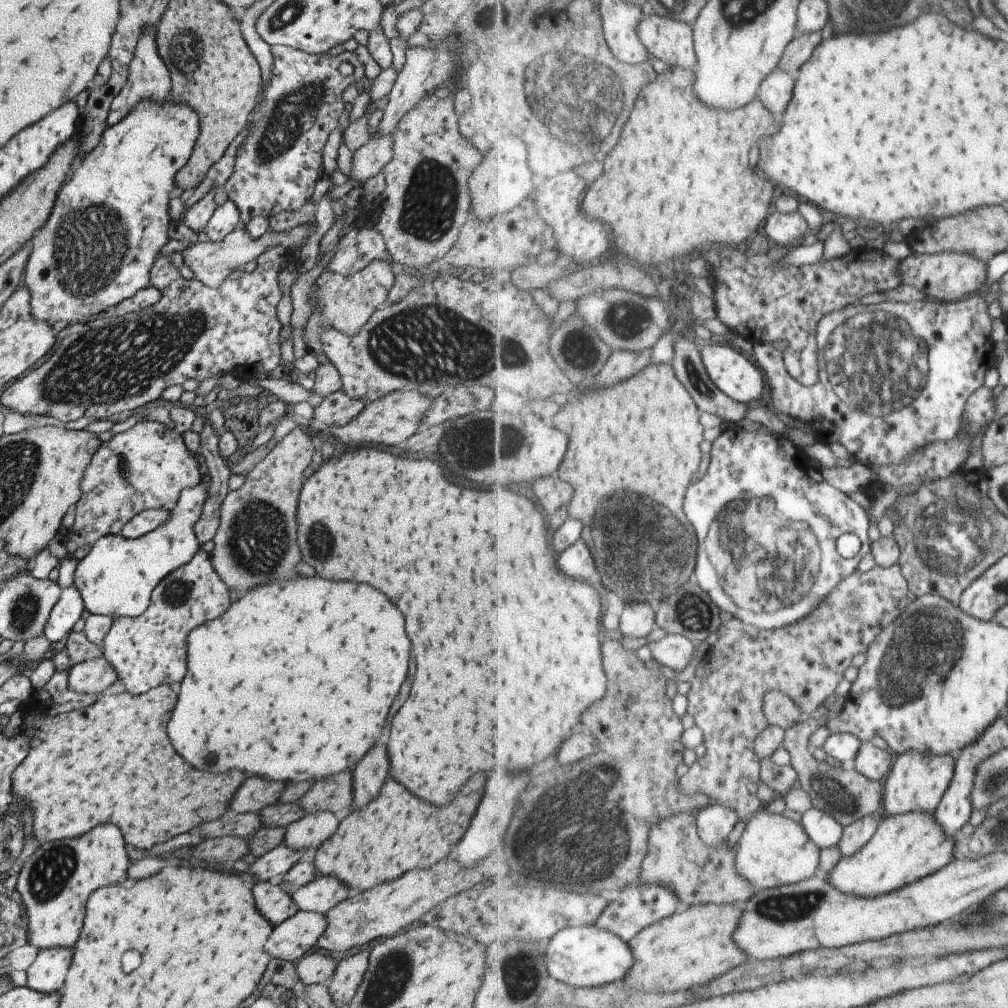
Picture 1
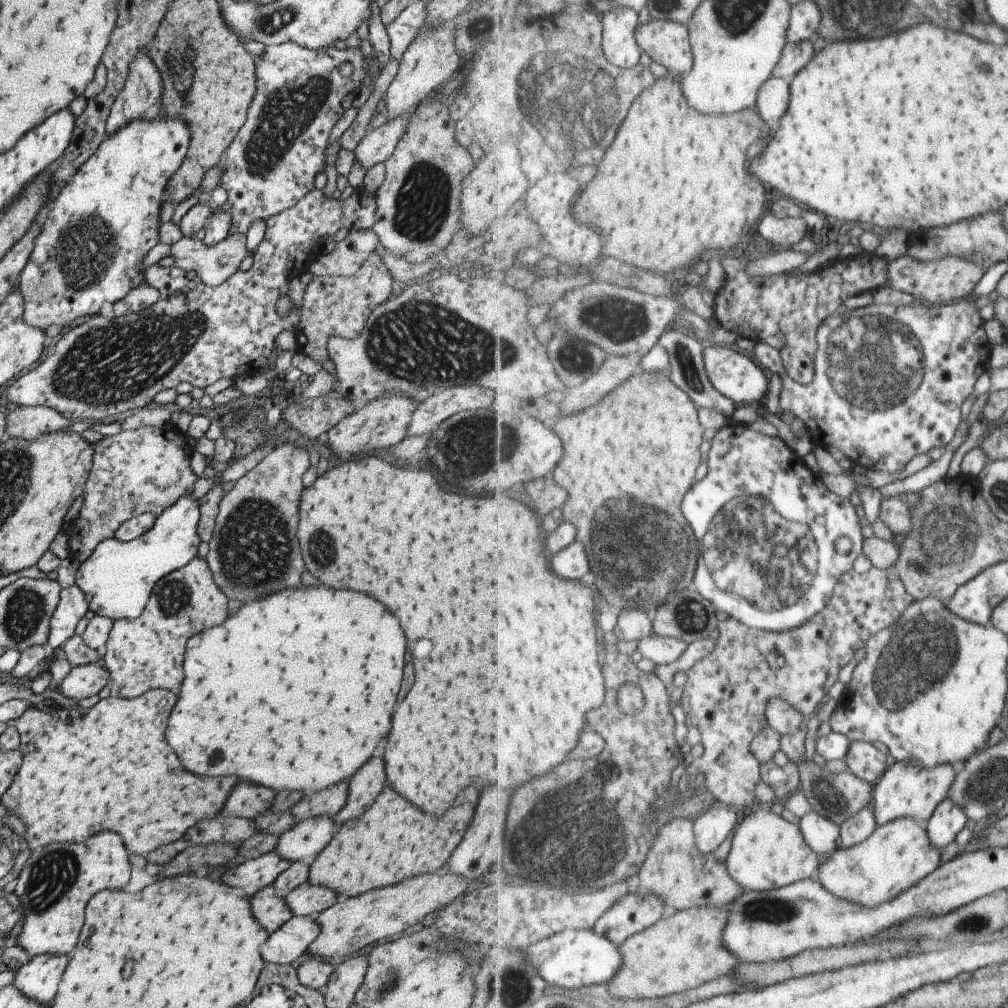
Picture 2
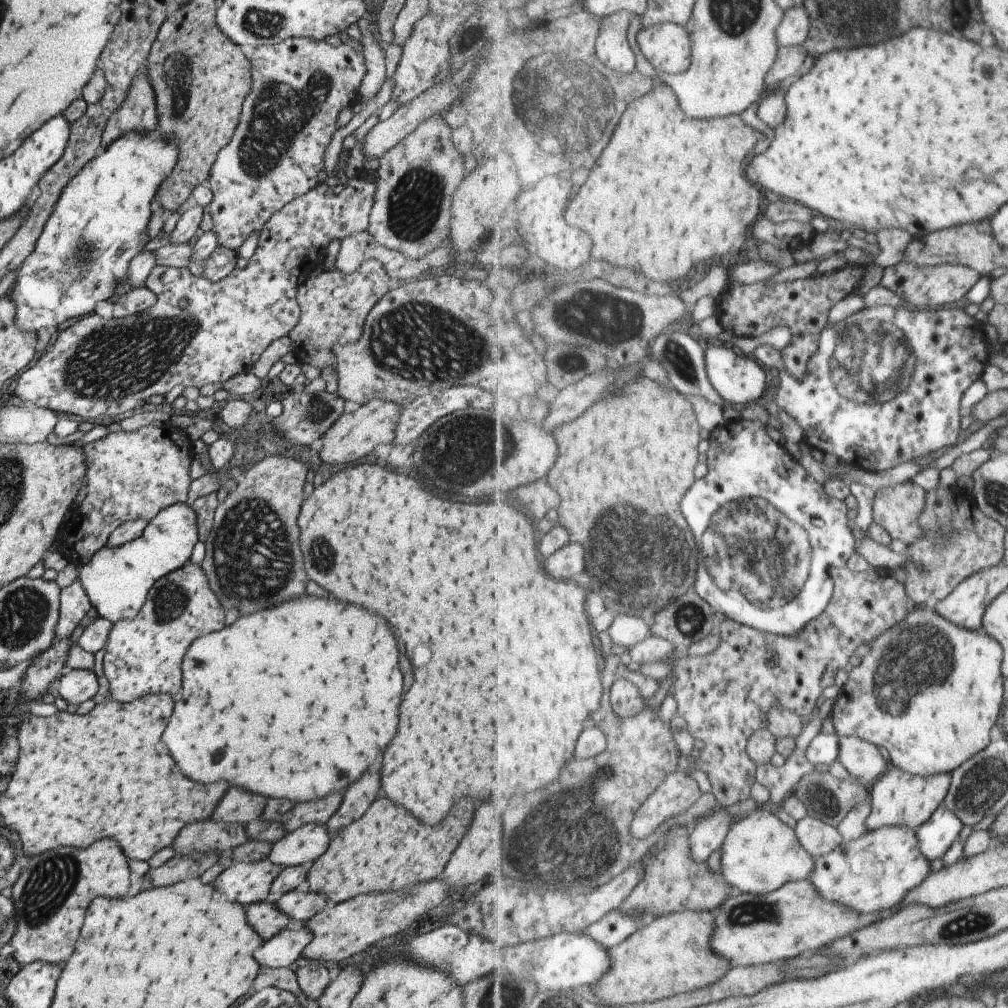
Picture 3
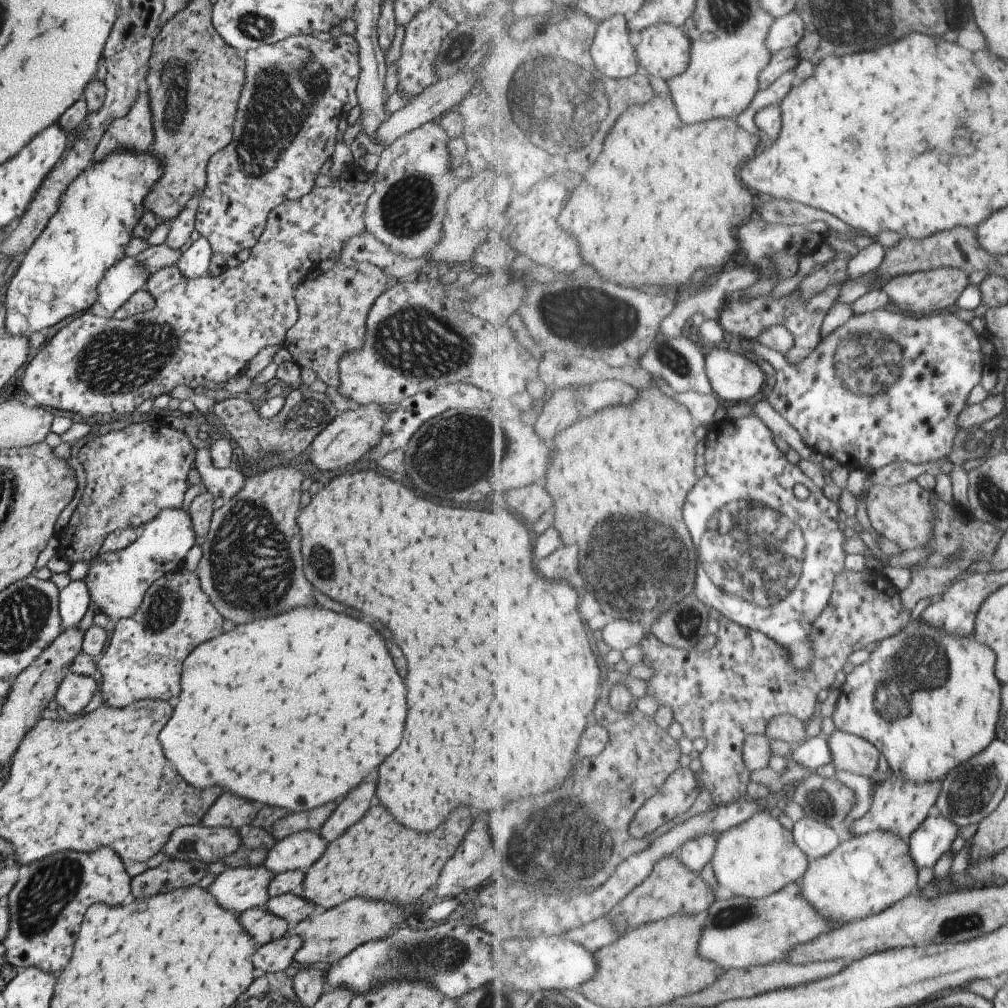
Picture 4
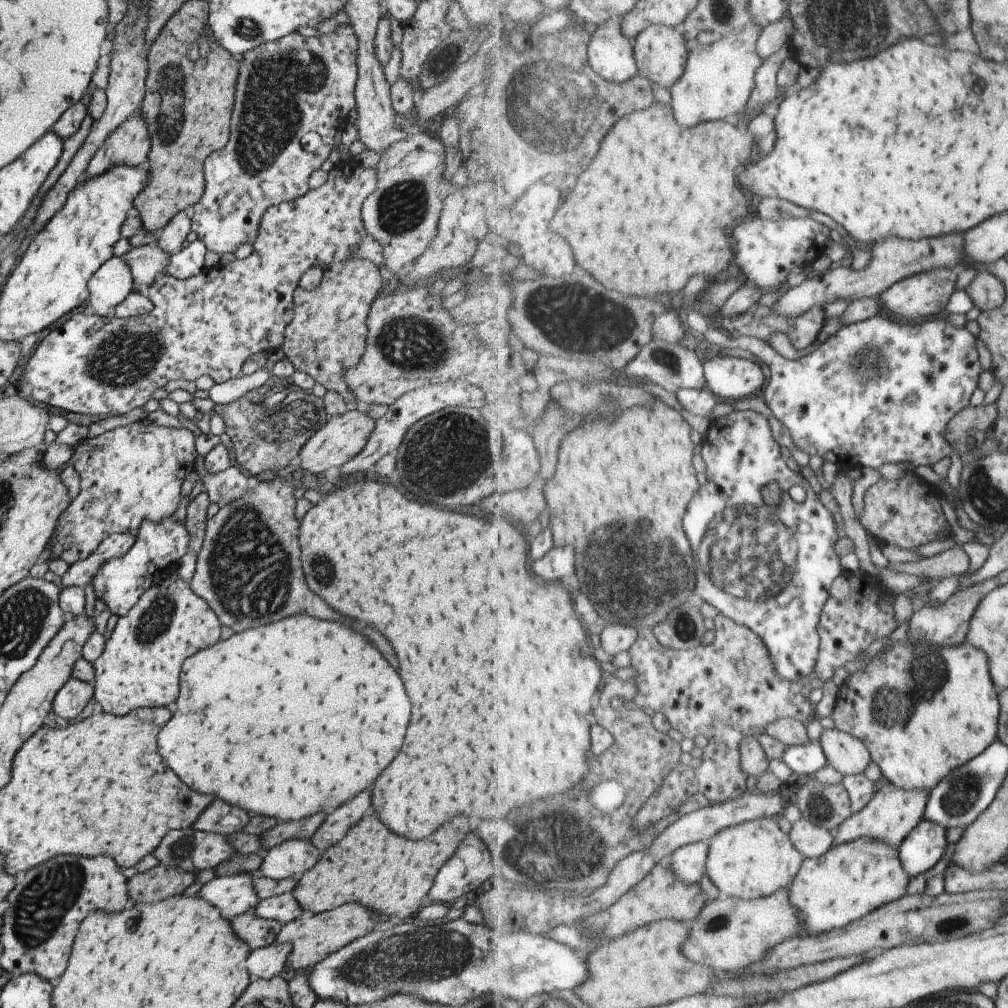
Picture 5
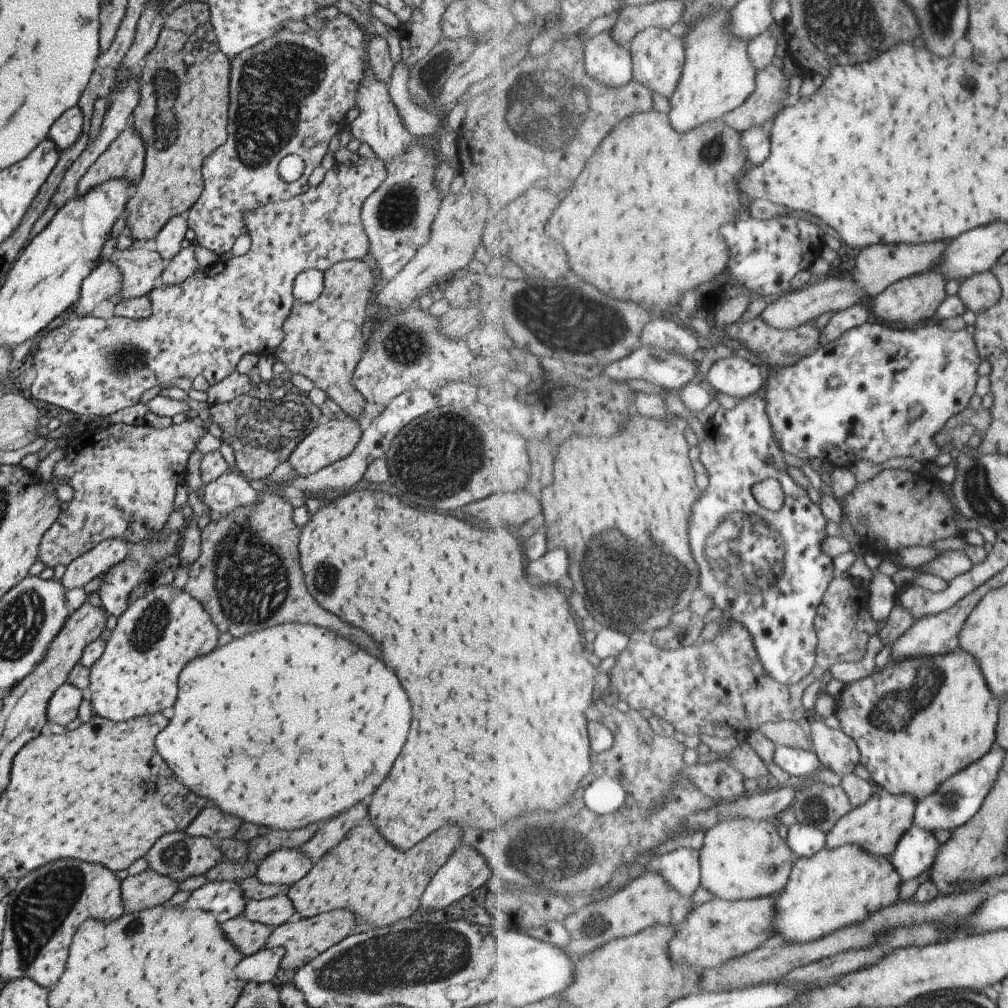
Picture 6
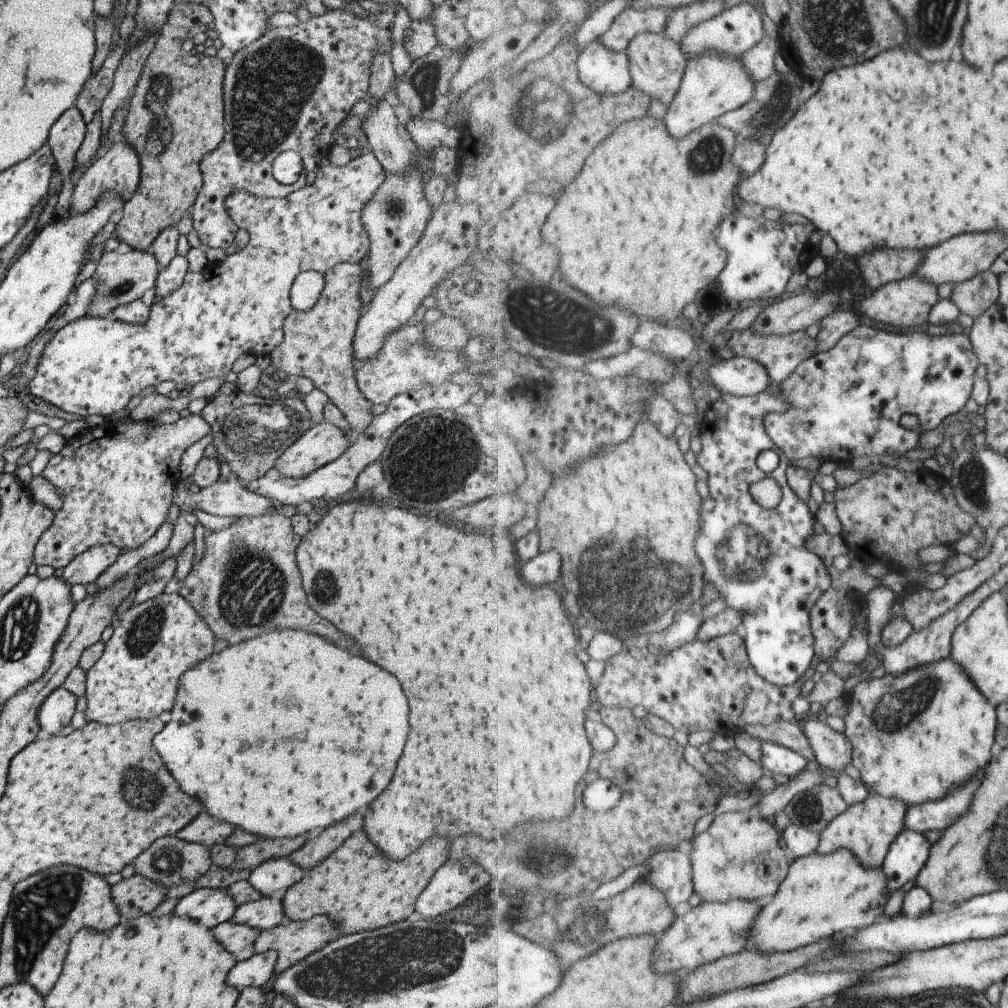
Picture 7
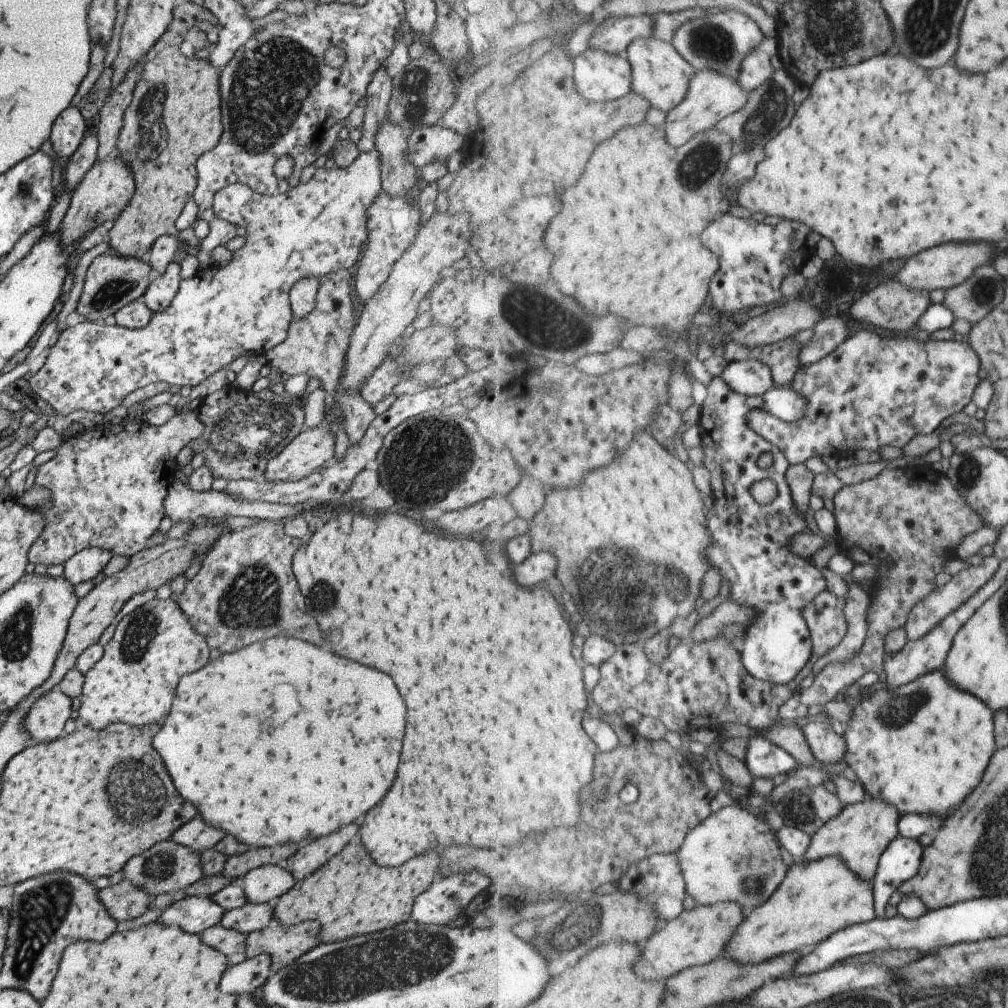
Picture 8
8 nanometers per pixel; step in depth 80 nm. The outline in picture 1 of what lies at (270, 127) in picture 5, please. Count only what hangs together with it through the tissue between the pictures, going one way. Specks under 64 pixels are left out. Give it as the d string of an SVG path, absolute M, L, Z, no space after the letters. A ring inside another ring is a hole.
M271 45L271 56L273 58L273 64L272 69L270 70L269 79L266 82L265 87L263 89L260 88L260 92L258 93L256 99L257 108L253 108L253 111L249 115L249 127L248 129L245 128L246 136L235 151L231 176L229 176L225 184L223 184L227 199L231 200L231 202L235 204L235 208L237 208L237 212L239 212L239 220L241 222L240 226L244 226L254 216L269 218L273 214L278 214L279 212L295 212L295 210L301 208L301 206L303 206L307 200L310 200L310 197L313 194L315 182L317 182L317 178L324 174L321 164L321 152L323 146L326 143L329 132L338 126L339 116L341 116L341 113L344 110L344 103L343 100L341 100L341 94L350 84L361 85L364 80L363 65L357 60L357 55L354 51L343 51L334 57L331 57L325 52L321 52L321 54L308 54L307 52L302 52L301 50L286 45ZM341 62L348 62L351 64L351 66L353 66L353 74L347 77L341 76L338 70Z

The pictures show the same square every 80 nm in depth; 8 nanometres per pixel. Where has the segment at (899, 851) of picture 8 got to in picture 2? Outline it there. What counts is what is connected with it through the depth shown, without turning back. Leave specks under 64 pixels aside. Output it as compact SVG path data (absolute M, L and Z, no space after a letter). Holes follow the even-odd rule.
M948 796L927 822L932 843L936 847L947 848L951 842L956 842L957 835L969 819L966 810Z

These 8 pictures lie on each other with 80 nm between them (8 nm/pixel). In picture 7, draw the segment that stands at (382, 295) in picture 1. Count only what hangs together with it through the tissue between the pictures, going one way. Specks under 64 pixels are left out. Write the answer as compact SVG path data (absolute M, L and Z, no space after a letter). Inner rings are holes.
M347 262L337 264L336 267L329 268L329 271L325 272L323 276L323 288L321 288L321 293L313 307L305 310L305 312L292 310L289 316L283 320L283 338L281 343L277 344L277 347L273 348L273 351L268 355L269 362L277 372L311 380L314 388L321 390L327 396L328 401L339 409L339 412L349 424L351 432L361 434L374 417L370 412L370 403L357 389L354 380L356 364L353 360L353 350L351 348L356 323L360 318L359 288L361 288L364 278L363 263L349 264Z

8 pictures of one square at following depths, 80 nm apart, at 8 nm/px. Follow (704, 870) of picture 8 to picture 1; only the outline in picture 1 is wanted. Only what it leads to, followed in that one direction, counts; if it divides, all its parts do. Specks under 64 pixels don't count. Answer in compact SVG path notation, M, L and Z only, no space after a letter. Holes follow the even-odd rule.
M767 808L753 816L753 820L746 822L736 849L737 874L757 891L798 884L820 874L817 866L821 850L809 838L804 825L797 820L772 814Z

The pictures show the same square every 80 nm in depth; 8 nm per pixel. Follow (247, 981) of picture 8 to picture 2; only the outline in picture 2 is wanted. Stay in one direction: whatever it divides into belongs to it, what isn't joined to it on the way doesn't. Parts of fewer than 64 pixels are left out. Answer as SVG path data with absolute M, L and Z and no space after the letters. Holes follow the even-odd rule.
M309 916L292 917L281 924L260 947L264 963L290 965L307 952L309 944L319 935L316 920Z

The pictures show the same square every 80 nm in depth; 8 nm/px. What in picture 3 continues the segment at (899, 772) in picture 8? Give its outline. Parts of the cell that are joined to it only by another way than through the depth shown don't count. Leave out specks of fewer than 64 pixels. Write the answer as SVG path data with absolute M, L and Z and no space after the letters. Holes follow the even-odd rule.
M934 606L915 608L907 620L902 620L887 634L881 635L871 647L871 652L859 665L849 668L849 677L845 685L841 687L838 698L831 711L831 723L836 734L843 737L859 737L870 743L875 743L879 748L885 748L890 754L892 766L909 772L911 776L937 776L937 774L949 774L988 748L991 743L991 730L997 726L1004 709L1004 673L1001 672L1001 664L1004 664L1005 650L999 640L989 636L982 628L980 631L959 628L947 618L941 618Z

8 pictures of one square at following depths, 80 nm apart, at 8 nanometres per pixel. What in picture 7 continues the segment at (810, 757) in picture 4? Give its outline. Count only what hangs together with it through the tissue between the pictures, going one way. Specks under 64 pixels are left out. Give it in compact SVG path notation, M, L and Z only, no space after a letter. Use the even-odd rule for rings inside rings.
M763 741L763 756L759 762L767 775L781 774L789 778L801 775L801 772L815 766L803 754L771 741Z

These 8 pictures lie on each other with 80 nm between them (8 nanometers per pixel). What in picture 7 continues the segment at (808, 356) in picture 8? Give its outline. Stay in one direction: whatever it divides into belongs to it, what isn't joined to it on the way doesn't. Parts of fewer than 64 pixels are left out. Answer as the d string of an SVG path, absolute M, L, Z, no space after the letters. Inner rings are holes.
M836 310L819 324L819 333L816 336L819 346L817 352L827 352L834 348L849 333L858 328L860 314L853 310Z

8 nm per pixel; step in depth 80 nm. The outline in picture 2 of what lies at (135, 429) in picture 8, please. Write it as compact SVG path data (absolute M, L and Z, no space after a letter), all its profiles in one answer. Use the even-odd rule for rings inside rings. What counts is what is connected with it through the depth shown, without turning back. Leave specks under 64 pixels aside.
M172 425L157 428L155 426L140 426L137 430L123 428L115 436L105 436L91 446L92 466L86 477L82 490L83 504L77 512L77 518L69 522L65 534L67 534L67 557L74 559L79 564L89 556L101 540L113 537L115 530L141 514L153 514L157 517L165 508L172 506L181 496L189 496L192 493L193 483L198 478L189 468L191 447L189 440L183 433L178 432Z

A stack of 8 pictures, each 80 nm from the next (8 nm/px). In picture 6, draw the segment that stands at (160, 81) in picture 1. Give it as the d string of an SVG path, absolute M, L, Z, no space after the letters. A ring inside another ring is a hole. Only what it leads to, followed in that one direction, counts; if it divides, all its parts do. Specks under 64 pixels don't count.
M129 124L81 176L76 185L76 196L83 196L97 184L115 178L125 178L136 186L143 174L144 151L141 138Z

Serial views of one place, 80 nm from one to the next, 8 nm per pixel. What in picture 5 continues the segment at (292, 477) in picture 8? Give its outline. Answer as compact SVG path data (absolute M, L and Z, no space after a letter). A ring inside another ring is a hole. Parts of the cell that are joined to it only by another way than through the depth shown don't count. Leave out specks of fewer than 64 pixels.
M364 407L356 410L349 410L341 414L341 416L329 417L318 430L313 432L312 436L301 446L301 450L297 452L300 457L299 466L302 472L309 472L311 474L329 474L331 470L336 470L341 464L345 464L347 460L351 460L361 448L365 446L371 430L373 430L375 421L371 420L365 414Z

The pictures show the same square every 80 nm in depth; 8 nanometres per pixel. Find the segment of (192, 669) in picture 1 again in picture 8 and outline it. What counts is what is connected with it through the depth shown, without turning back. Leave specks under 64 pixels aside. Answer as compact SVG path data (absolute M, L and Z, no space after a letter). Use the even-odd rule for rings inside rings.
M281 636L281 638L259 640L231 654L217 656L215 660L208 661L199 670L181 676L174 692L175 698L173 698L171 710L163 726L159 728L159 732L153 736L153 748L163 758L163 764L173 780L173 786L189 804L197 806L196 814L201 817L201 820L217 830L223 830L225 834L231 835L239 843L250 848L257 850L257 848L273 848L273 844L285 844L293 840L299 842L301 838L307 838L309 832L311 832L311 838L319 838L329 832L335 832L339 826L353 822L353 818L357 818L359 814L375 806L391 786L397 760L399 760L401 738L403 738L405 704L393 680L379 670L357 664L349 658L341 658L337 654L325 652L299 638ZM289 738L291 738L291 774L289 774Z

